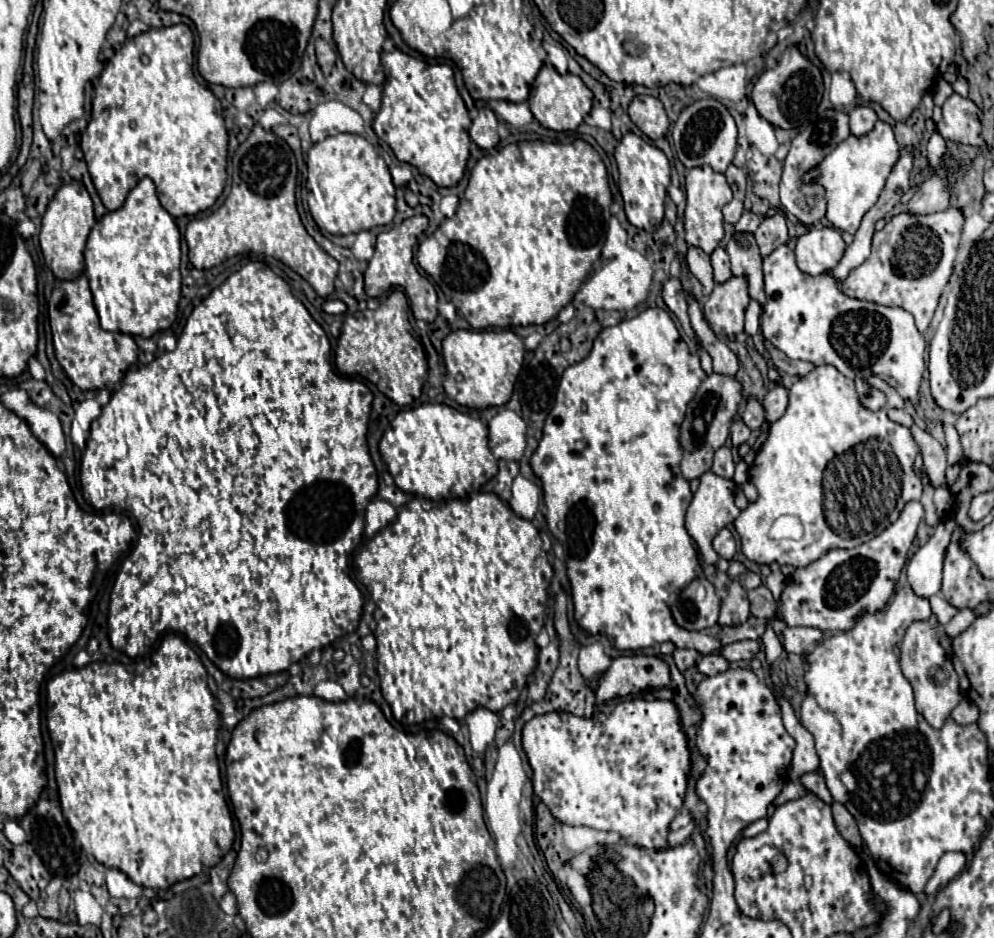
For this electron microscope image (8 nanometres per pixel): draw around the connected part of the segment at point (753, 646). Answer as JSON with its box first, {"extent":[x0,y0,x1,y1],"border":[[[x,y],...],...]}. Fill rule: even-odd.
{"extent":[720,641,760,663],"border":[[[738,641],[738,643],[726,645],[720,653],[730,663],[738,663],[738,661],[750,661],[758,651],[760,651],[760,643],[758,641]]]}

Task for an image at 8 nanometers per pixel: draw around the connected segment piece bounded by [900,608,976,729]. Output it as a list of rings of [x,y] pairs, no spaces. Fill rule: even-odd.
[[[968,608],[961,609],[952,618],[951,623],[942,625],[936,615],[930,615],[926,621],[914,621],[908,629],[906,635],[900,643],[900,665],[904,677],[910,681],[914,689],[914,699],[916,699],[916,711],[934,727],[940,729],[944,721],[948,719],[950,711],[962,701],[962,693],[958,687],[958,675],[952,671],[950,655],[944,651],[940,645],[940,637],[951,628],[951,634],[960,634],[967,629],[976,618],[974,611]]]

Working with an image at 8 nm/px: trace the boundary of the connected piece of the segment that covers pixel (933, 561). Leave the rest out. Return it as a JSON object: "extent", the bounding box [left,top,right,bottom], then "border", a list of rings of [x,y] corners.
{"extent":[906,515,954,597],"border":[[[946,515],[934,535],[930,537],[930,541],[926,545],[922,545],[910,565],[906,567],[906,573],[908,573],[908,583],[914,587],[916,595],[922,595],[922,597],[932,597],[940,591],[940,585],[942,585],[942,561],[944,561],[944,551],[950,543],[950,537],[952,537],[952,531],[954,531],[954,517],[952,515]]]}

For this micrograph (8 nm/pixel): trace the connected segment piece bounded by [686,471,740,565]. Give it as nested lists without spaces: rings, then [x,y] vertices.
[[[706,471],[702,477],[700,477],[700,487],[698,491],[694,493],[694,499],[688,507],[688,513],[686,513],[686,529],[690,533],[690,537],[696,541],[702,557],[706,563],[716,563],[718,561],[718,555],[712,547],[712,539],[716,537],[716,533],[720,529],[724,529],[728,523],[732,523],[738,515],[740,515],[740,509],[736,507],[734,503],[734,491],[736,491],[736,483],[732,479],[724,479],[724,477],[718,477],[714,475],[712,471]]]

